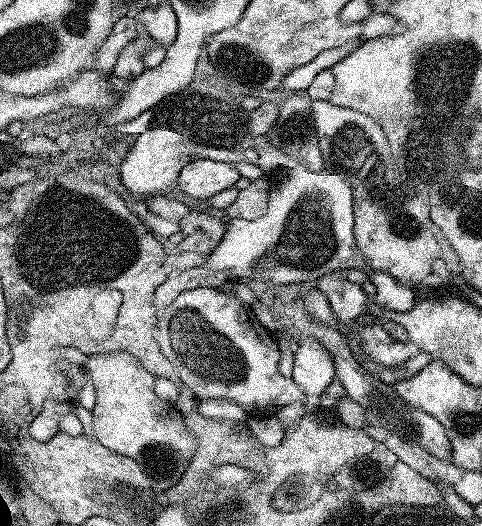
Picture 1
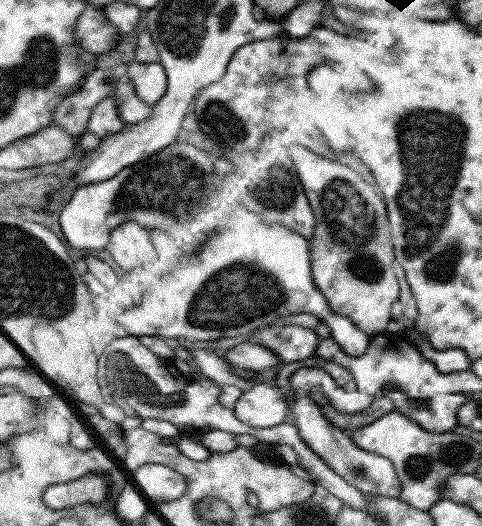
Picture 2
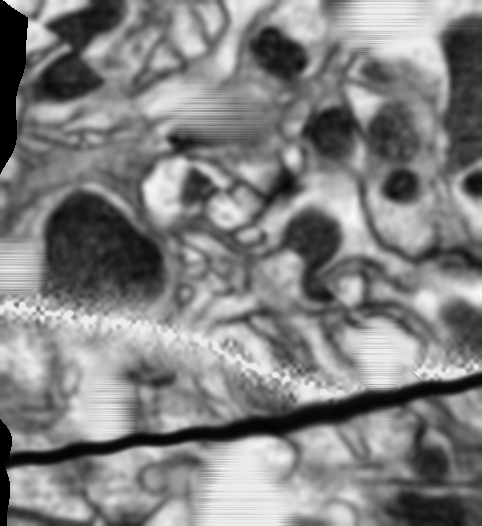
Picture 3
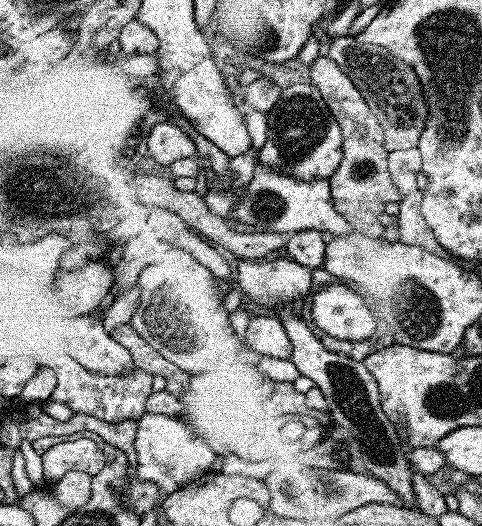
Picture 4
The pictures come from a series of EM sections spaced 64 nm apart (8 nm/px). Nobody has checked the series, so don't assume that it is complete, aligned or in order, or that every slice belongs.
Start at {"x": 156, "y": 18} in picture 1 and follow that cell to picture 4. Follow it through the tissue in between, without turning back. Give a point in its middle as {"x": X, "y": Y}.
{"x": 205, "y": 0}

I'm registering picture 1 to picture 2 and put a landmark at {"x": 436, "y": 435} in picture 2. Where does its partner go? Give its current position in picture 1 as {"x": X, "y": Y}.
{"x": 481, "y": 390}

